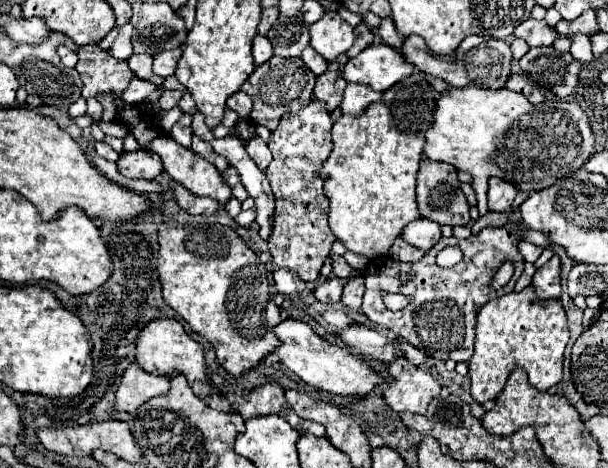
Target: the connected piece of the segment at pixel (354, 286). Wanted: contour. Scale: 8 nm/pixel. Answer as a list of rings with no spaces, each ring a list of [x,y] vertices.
[[[355,275],[355,277],[349,277],[347,283],[345,283],[345,289],[343,289],[343,299],[341,303],[345,307],[349,307],[351,311],[359,311],[361,309],[361,299],[363,299],[363,275]]]

